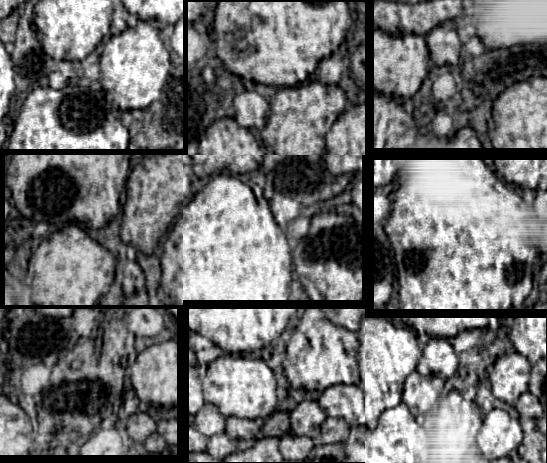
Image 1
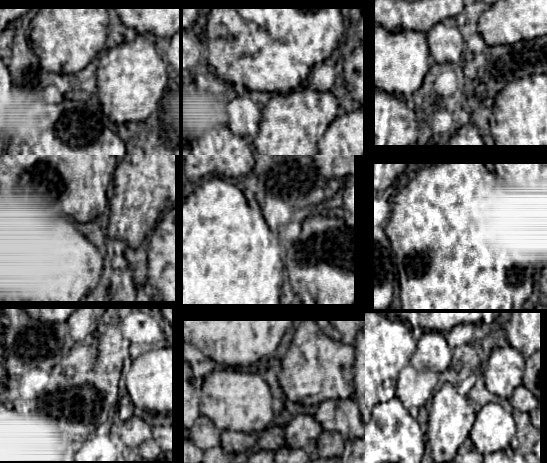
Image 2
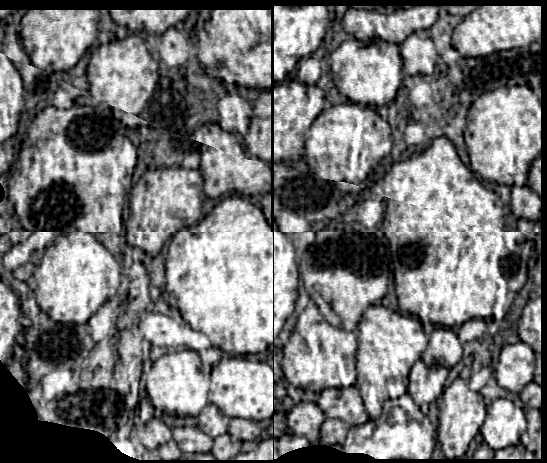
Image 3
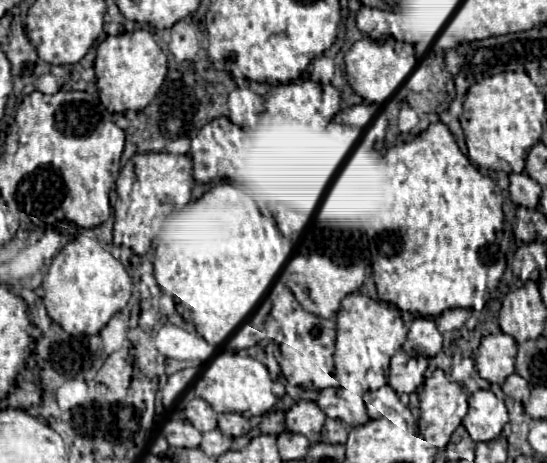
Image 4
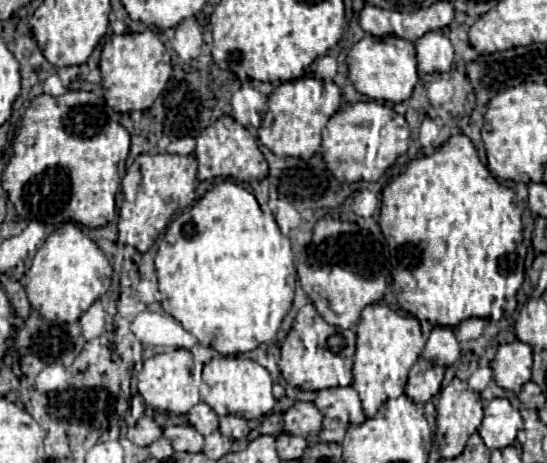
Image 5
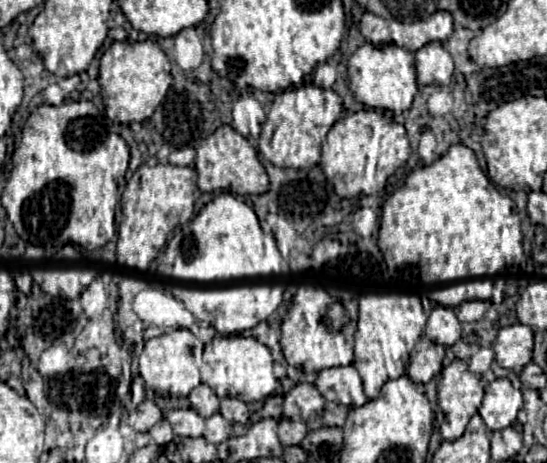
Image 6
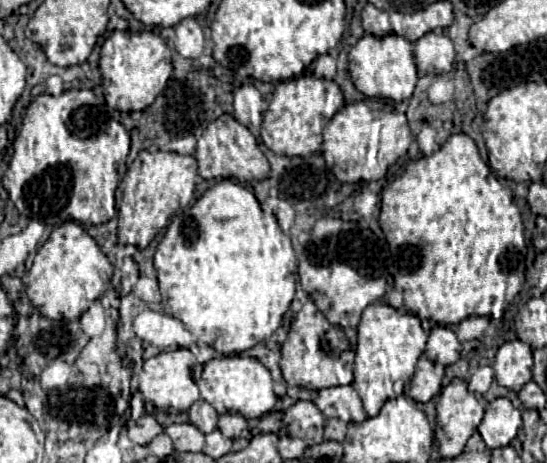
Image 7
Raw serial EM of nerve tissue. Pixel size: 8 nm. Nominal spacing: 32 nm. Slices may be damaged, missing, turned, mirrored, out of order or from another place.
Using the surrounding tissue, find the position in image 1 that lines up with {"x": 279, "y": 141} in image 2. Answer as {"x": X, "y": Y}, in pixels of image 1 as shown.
{"x": 286, "y": 134}

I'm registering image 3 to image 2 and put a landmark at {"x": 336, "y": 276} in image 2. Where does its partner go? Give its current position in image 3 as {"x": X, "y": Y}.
{"x": 350, "y": 281}

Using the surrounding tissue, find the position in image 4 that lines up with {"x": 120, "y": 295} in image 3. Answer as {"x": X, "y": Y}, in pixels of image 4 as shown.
{"x": 132, "y": 306}

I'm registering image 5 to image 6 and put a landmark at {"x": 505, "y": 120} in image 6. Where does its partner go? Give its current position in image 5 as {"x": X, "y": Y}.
{"x": 506, "y": 107}

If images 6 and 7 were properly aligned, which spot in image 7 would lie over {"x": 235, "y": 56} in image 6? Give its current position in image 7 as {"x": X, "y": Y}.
{"x": 235, "y": 46}

